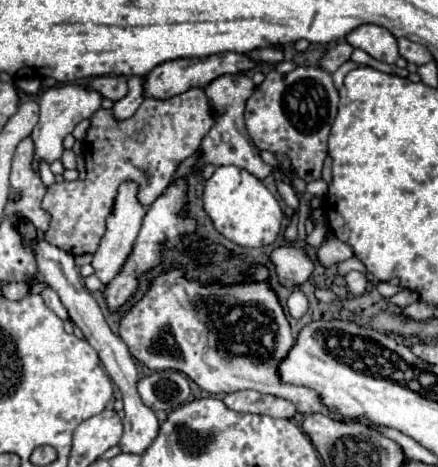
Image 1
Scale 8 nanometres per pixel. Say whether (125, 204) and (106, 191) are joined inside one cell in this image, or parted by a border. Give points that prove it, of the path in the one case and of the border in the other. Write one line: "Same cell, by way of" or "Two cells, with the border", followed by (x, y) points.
Two cells, with the border (94, 255), (106, 233), (107, 219), (114, 211), (114, 204), (122, 184), (128, 182), (136, 184), (136, 198), (147, 209)

